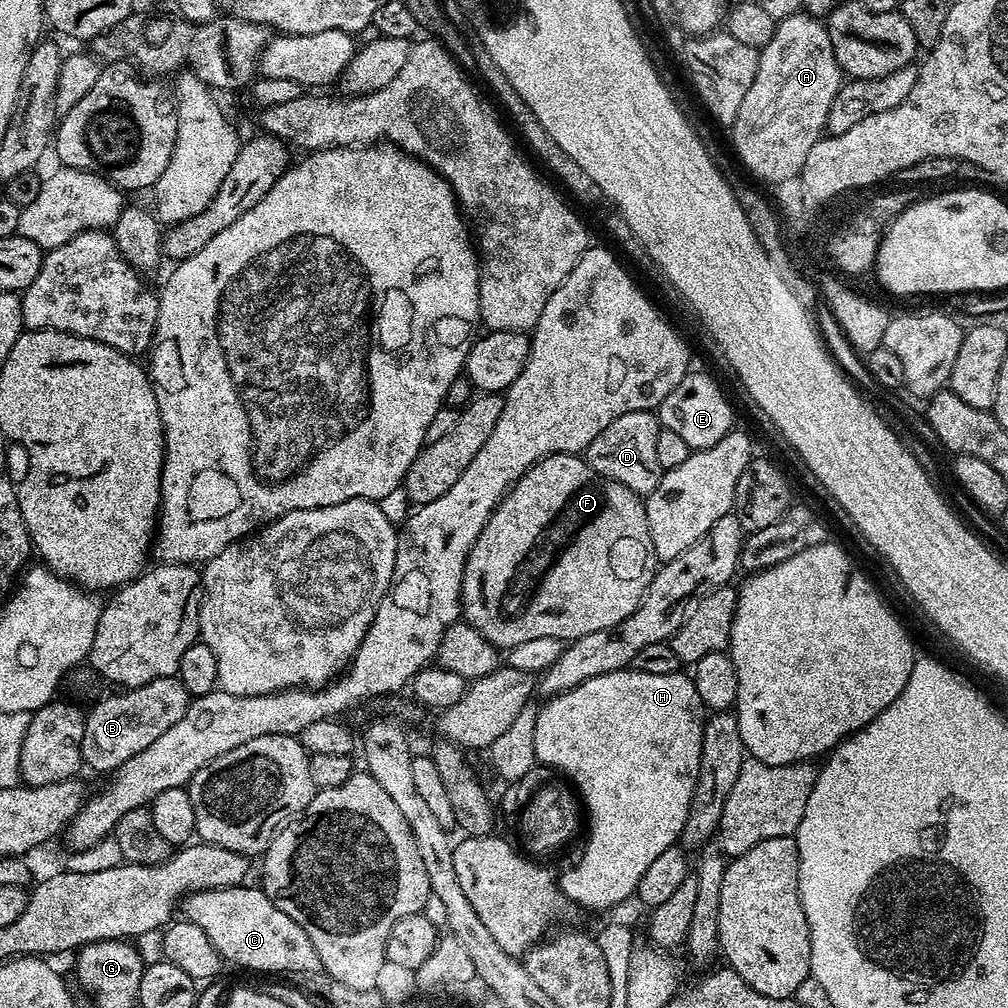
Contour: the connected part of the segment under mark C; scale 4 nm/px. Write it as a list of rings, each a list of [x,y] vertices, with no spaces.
[[[243,884],[234,888],[213,888],[210,891],[191,892],[182,902],[185,919],[205,931],[213,942],[223,961],[228,961],[248,970],[256,972],[304,972],[303,974],[319,973],[320,959],[314,950],[306,932],[288,914],[283,914],[274,906],[269,896],[259,887],[248,888]]]

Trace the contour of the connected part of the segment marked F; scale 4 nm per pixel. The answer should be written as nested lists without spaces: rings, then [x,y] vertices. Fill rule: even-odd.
[[[559,452],[532,464],[530,470],[526,470],[526,474],[522,474],[522,478],[518,478],[511,490],[501,498],[499,506],[488,515],[486,526],[482,526],[482,534],[478,534],[466,558],[460,591],[462,616],[466,623],[474,626],[474,630],[478,630],[478,634],[482,634],[482,638],[489,640],[498,650],[513,648],[518,646],[518,642],[527,642],[529,638],[558,638],[571,642],[582,638],[582,634],[594,634],[594,630],[606,630],[630,618],[630,614],[634,614],[634,610],[642,602],[657,567],[656,551],[650,542],[642,497],[634,490],[622,486],[622,482],[614,482],[595,472],[583,455]]]

